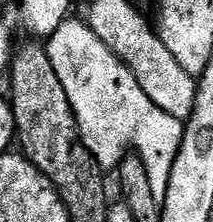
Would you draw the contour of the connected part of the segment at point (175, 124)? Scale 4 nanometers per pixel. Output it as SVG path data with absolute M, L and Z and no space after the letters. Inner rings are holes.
M87 20L64 21L62 27L47 38L46 48L54 72L66 91L66 99L70 99L82 143L96 164L101 170L116 171L130 150L135 151L146 167L150 187L154 187L154 199L163 203L170 187L174 159L182 147L185 122L166 115L162 107L150 103L150 95L138 87L138 79L134 79L130 67L94 35Z

